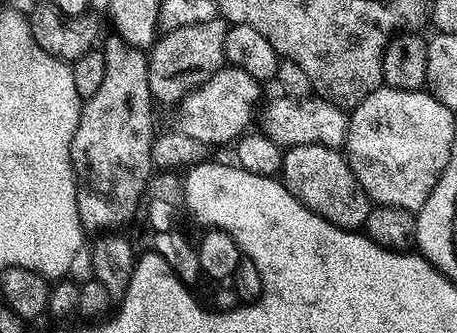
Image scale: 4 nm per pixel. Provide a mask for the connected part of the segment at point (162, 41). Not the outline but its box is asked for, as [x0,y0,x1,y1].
[147,17,228,103]

